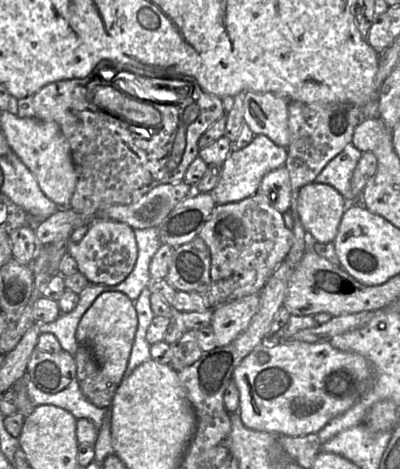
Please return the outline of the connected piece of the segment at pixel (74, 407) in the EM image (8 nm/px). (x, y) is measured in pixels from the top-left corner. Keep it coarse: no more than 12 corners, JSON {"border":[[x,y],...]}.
{"border":[[25,375],[32,404],[54,405],[98,429],[109,409],[91,403],[77,378],[57,393],[38,389]]}

